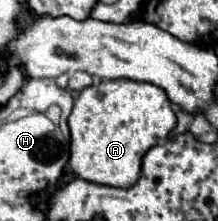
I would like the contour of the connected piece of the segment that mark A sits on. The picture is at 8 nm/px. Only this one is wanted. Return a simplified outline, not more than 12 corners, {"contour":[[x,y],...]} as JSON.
{"contour":[[87,86],[69,116],[69,166],[133,186],[177,124],[163,88]]}

